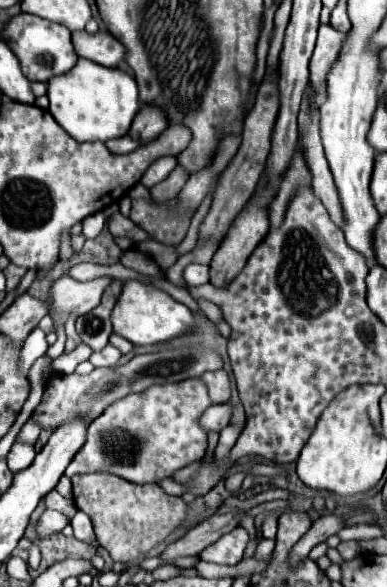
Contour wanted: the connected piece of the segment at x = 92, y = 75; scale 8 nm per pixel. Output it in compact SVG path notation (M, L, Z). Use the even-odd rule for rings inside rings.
M82 58L80 62L76 62L70 74L50 78L46 86L48 86L46 96L50 100L48 108L50 114L78 142L96 142L96 140L106 142L110 138L126 136L140 108L138 86L130 74Z

